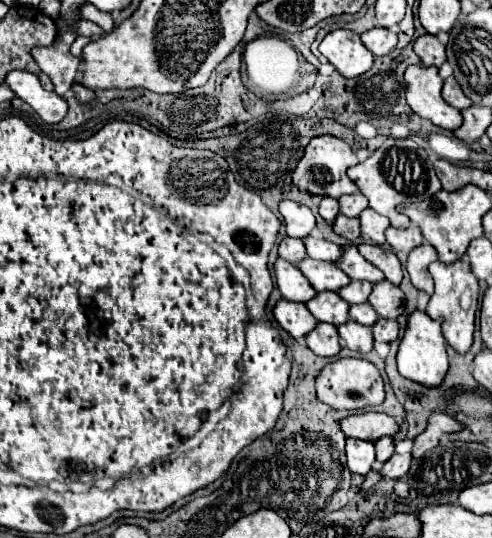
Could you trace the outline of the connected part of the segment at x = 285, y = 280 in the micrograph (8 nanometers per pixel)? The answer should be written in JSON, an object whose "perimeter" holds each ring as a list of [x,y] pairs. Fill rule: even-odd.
{"perimeter":[[[278,257],[274,269],[276,269],[276,285],[284,299],[306,303],[316,295],[314,287],[308,283],[308,279],[300,273],[296,265]]]}

